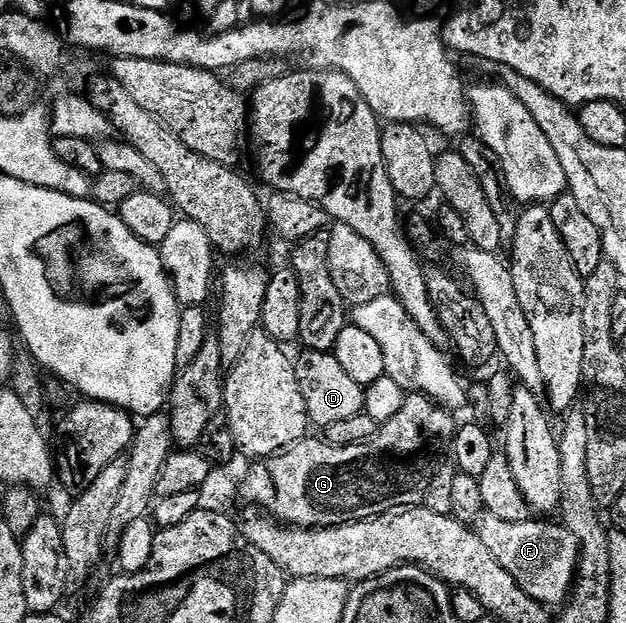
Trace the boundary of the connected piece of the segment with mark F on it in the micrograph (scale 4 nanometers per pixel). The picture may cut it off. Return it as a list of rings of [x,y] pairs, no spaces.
[[[482,510],[473,520],[473,530],[485,549],[501,561],[505,573],[509,573],[529,597],[544,605],[566,604],[579,569],[579,549],[573,533],[569,533],[562,522],[547,523],[551,521],[531,518],[535,517],[524,517],[519,523],[501,521],[493,517],[493,513]]]

